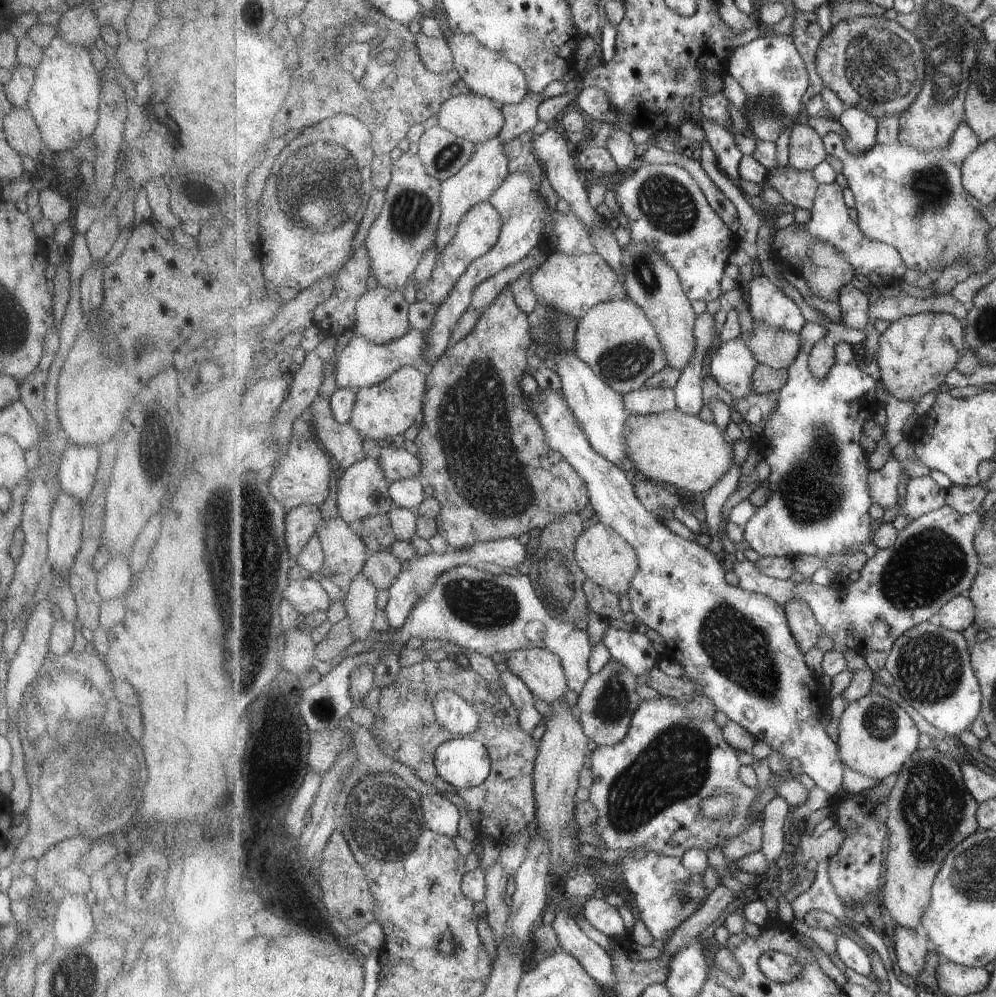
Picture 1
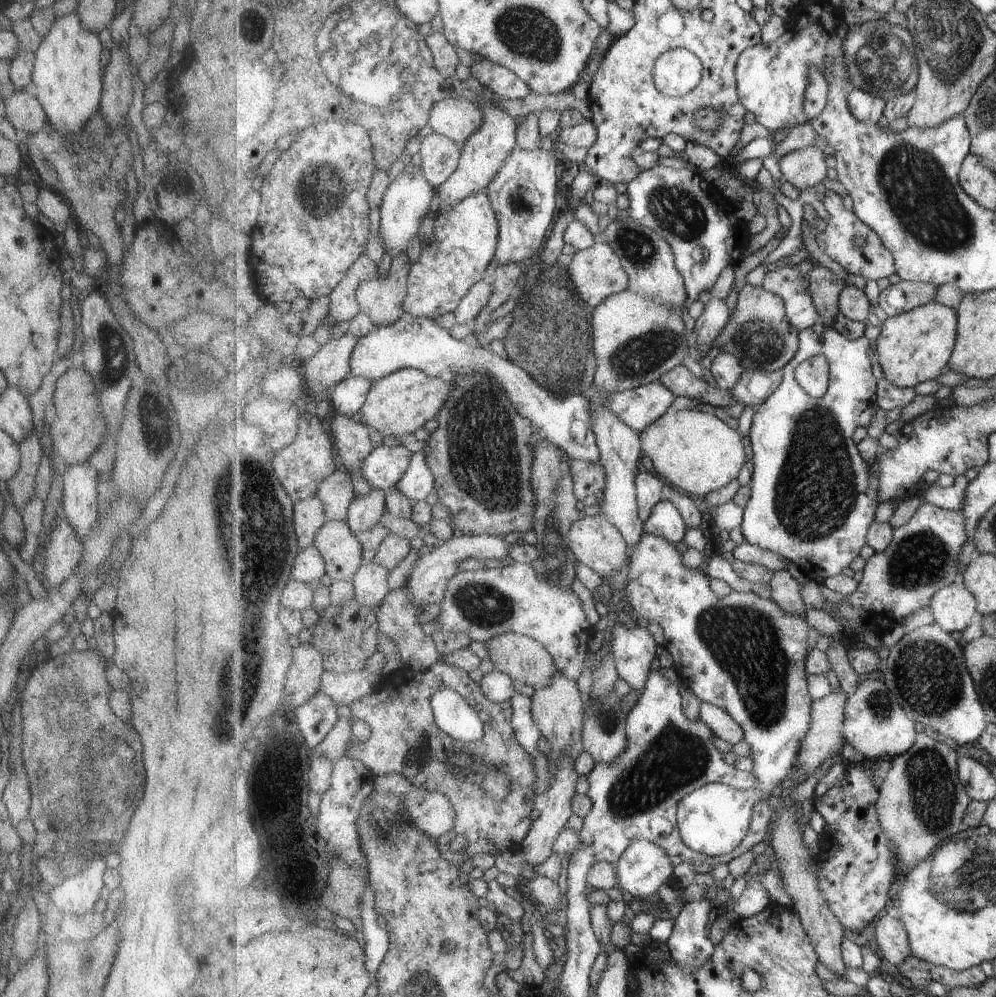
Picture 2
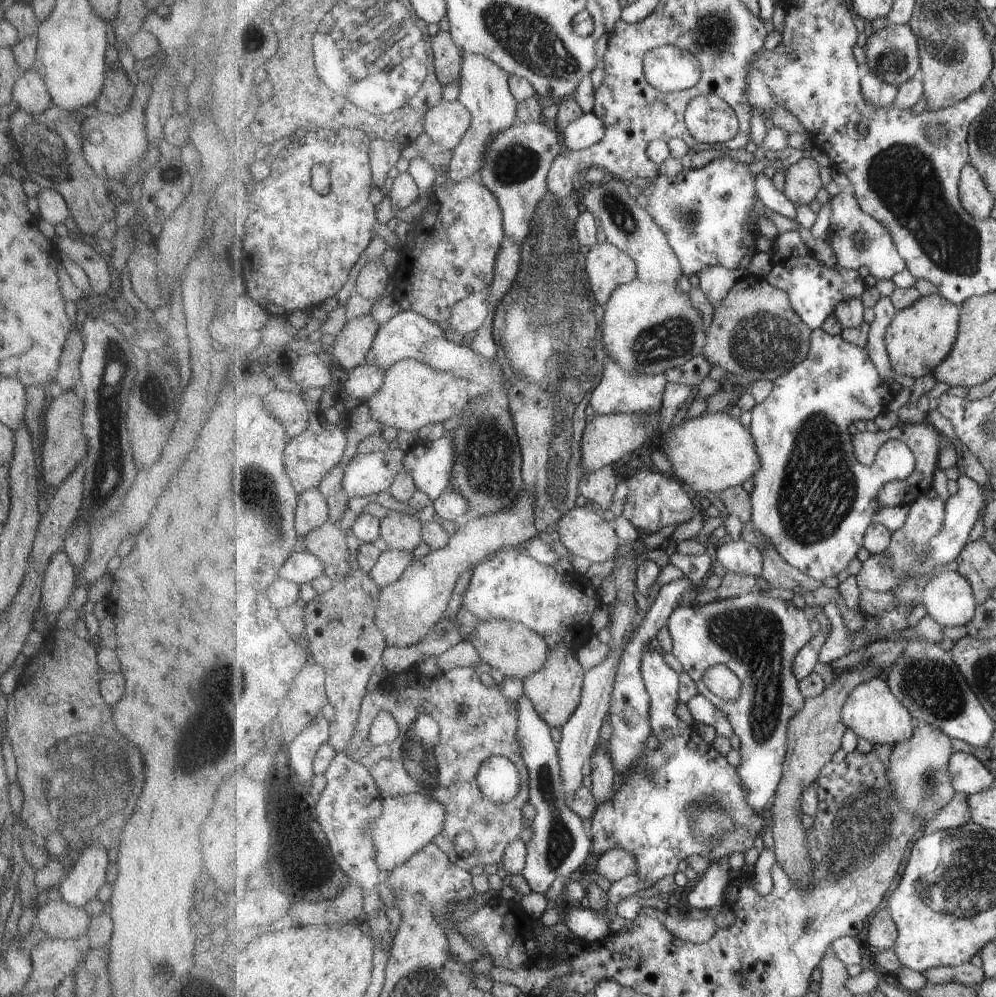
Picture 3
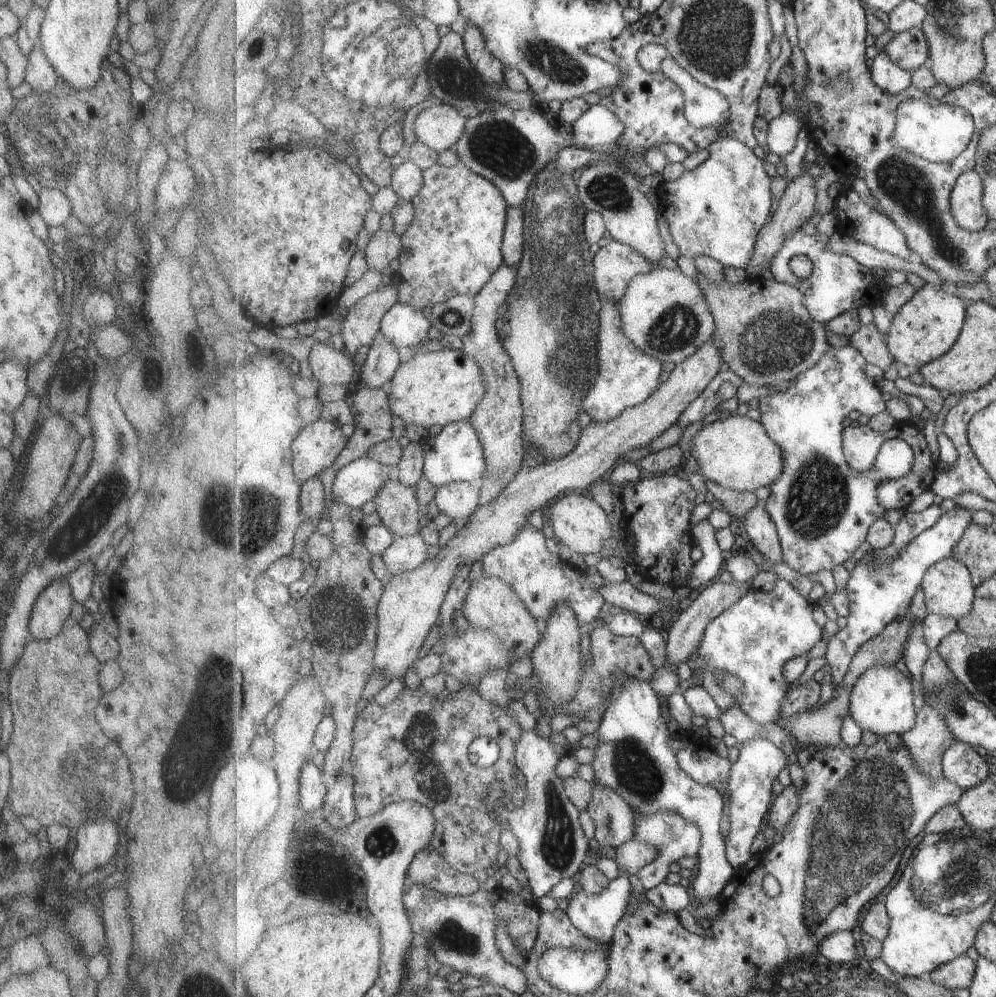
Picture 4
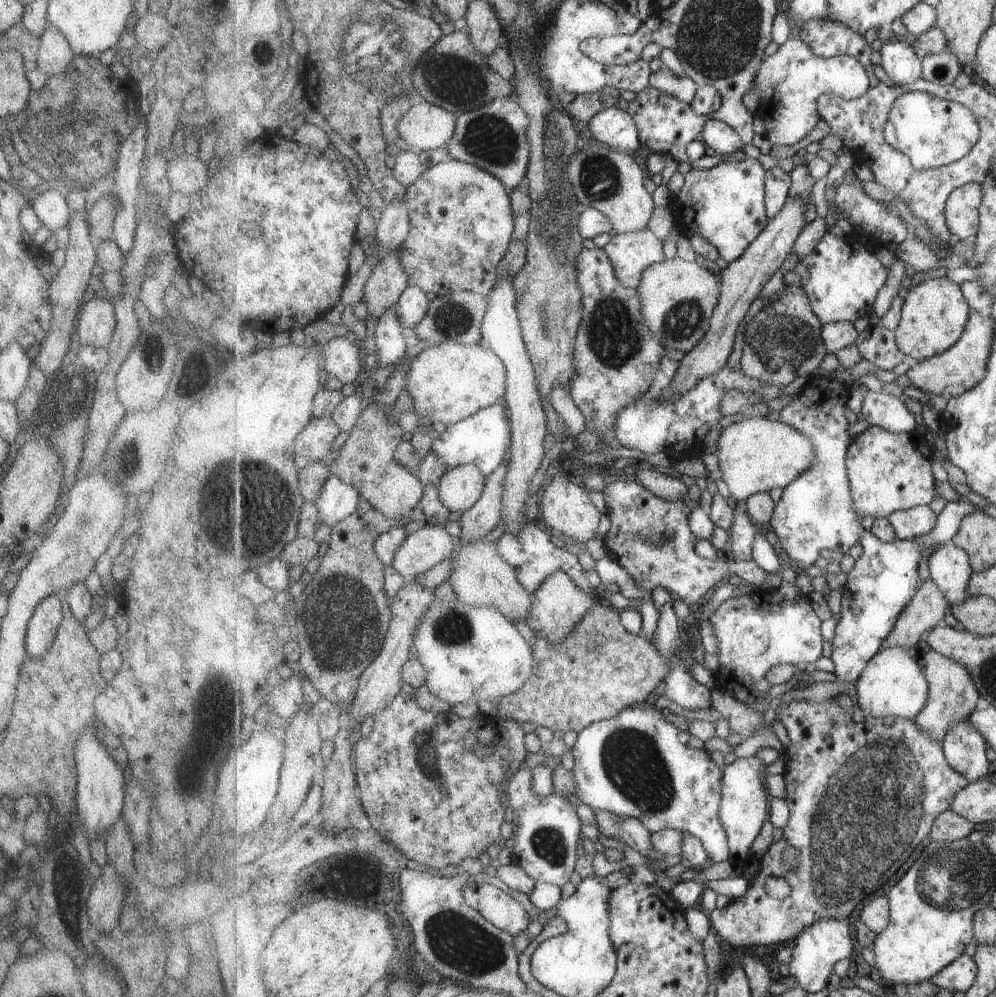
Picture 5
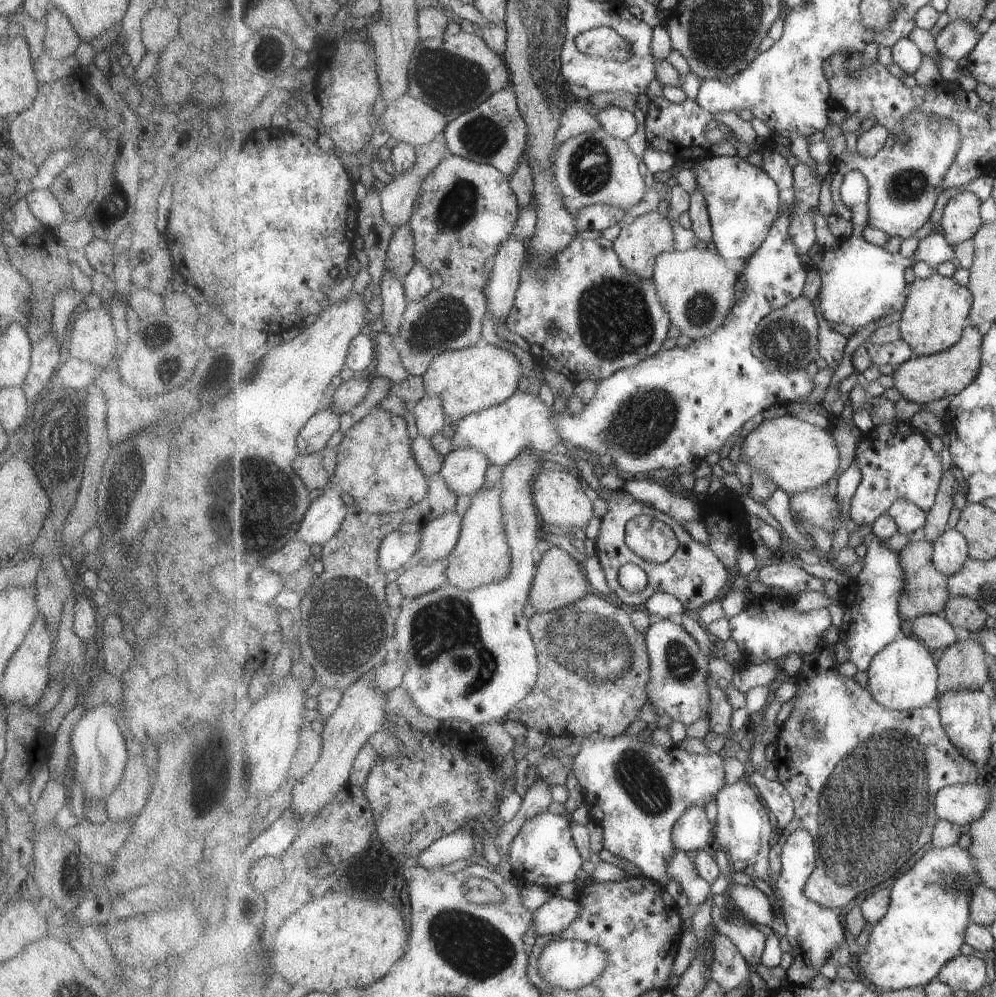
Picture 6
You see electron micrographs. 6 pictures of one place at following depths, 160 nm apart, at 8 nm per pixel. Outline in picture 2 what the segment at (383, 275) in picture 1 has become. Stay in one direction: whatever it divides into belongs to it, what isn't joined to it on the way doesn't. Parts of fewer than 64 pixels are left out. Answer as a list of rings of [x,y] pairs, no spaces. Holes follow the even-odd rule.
[[[409,162],[402,172],[394,178],[388,191],[384,194],[383,202],[380,204],[380,227],[384,239],[383,248],[389,256],[397,256],[407,252],[411,246],[414,236],[419,236],[421,224],[425,216],[431,212],[431,204],[435,198],[437,189],[427,180],[421,165]]]

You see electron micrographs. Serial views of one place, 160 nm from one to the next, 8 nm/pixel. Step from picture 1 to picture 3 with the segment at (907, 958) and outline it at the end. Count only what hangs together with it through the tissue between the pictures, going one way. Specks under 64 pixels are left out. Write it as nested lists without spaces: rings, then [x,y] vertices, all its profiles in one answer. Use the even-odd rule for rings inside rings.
[[[888,908],[881,909],[870,921],[868,932],[863,936],[868,946],[880,951],[895,949],[898,926]]]

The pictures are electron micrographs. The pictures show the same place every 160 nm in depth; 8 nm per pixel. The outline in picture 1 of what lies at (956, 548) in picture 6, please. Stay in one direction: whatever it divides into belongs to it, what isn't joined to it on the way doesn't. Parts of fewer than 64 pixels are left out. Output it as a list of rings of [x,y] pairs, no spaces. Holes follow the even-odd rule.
[[[961,594],[951,598],[938,613],[937,623],[945,629],[963,632],[969,626],[976,624],[975,602],[970,597]]]

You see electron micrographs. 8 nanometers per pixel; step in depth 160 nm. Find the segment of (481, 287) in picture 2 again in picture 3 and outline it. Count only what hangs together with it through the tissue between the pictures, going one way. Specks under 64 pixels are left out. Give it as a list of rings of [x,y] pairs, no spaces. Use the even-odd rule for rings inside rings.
[[[483,289],[460,300],[445,326],[446,329],[457,331],[462,335],[469,334],[473,330],[478,331],[486,323],[489,313],[488,290]]]

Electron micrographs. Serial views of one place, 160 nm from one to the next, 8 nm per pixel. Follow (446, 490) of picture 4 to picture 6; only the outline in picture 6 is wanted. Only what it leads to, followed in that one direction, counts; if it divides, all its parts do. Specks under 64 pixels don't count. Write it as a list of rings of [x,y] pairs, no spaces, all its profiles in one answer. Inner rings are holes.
[[[457,449],[446,456],[440,473],[455,494],[472,498],[484,488],[490,464],[488,456],[477,449]]]

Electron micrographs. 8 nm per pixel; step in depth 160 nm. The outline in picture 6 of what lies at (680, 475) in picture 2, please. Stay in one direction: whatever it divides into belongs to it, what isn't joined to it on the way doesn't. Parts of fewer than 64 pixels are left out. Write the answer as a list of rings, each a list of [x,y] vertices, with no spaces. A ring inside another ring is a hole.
[[[790,413],[782,417],[767,419],[753,429],[740,446],[739,460],[746,461],[753,475],[767,475],[779,489],[794,495],[813,490],[835,478],[842,457],[831,432],[807,422]]]

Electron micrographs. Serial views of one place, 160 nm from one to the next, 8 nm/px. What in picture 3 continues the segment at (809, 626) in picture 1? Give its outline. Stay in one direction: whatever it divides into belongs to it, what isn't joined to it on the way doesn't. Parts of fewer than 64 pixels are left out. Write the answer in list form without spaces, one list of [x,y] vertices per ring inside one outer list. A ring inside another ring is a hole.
[[[763,537],[762,539],[764,539],[766,550],[762,551],[764,569],[761,576],[769,588],[783,588],[787,590],[803,586],[805,589],[814,592],[820,586],[823,586],[823,582],[811,578],[809,575],[801,572],[799,568],[789,564],[768,539]]]

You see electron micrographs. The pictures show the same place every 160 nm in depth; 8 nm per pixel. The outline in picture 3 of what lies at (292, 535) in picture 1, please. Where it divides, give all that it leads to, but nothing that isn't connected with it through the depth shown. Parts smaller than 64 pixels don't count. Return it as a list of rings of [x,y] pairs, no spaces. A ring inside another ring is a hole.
[[[318,488],[302,492],[296,512],[296,529],[301,536],[307,536],[330,520],[330,508]]]

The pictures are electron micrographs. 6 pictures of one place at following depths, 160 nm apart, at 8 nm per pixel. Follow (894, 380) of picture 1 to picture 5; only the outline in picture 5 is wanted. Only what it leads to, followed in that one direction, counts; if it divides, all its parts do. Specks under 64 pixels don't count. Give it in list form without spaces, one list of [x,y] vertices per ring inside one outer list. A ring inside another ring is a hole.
[[[947,276],[919,283],[905,296],[902,319],[895,331],[897,344],[913,363],[943,354],[964,335],[972,312],[959,283]]]

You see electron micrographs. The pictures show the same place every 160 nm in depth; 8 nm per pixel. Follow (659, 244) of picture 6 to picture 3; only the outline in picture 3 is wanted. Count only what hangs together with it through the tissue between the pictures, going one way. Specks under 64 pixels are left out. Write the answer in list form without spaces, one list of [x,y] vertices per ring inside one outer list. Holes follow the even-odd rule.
[[[609,242],[590,248],[586,254],[586,271],[597,302],[603,306],[613,291],[638,278],[636,260]]]

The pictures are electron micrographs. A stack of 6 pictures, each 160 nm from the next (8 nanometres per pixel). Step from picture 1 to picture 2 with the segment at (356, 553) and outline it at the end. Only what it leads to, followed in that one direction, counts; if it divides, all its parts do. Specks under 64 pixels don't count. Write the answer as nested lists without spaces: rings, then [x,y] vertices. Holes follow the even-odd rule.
[[[328,521],[317,532],[314,545],[326,562],[326,574],[334,581],[353,582],[367,560],[364,546],[345,521]]]

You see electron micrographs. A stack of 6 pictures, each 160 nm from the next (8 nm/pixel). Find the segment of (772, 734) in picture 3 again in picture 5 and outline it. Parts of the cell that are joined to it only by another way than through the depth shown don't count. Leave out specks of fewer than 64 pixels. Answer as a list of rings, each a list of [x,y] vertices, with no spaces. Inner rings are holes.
[[[764,532],[757,535],[753,558],[769,574],[779,574],[780,586],[772,590],[757,589],[745,597],[726,600],[709,618],[720,648],[720,668],[719,672],[714,674],[715,685],[729,691],[738,701],[745,704],[768,700],[773,684],[767,676],[774,666],[798,665],[802,667],[809,662],[816,663],[822,658],[821,654],[825,650],[825,638],[821,634],[821,618],[815,614],[815,610],[811,606],[811,598],[799,590],[796,571],[777,556],[775,548],[765,538]],[[771,747],[760,748],[753,756],[736,758],[726,766],[722,778],[722,803],[720,819],[728,834],[728,847],[732,856],[746,857],[751,854],[749,846],[761,834],[763,824],[771,815],[771,796],[768,793],[765,768],[779,760],[781,752]]]

